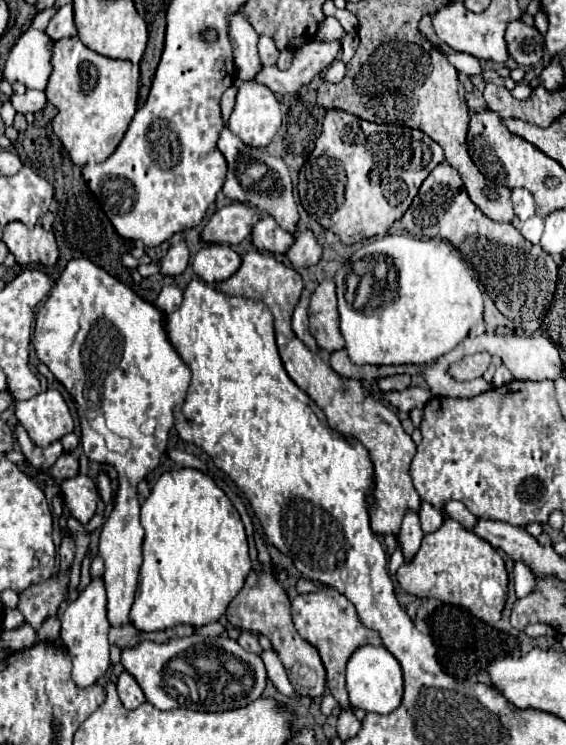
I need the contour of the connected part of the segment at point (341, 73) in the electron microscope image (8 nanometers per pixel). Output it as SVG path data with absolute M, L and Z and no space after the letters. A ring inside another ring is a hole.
M333 61L323 73L323 79L329 83L339 83L343 77L345 77L345 63L341 61Z

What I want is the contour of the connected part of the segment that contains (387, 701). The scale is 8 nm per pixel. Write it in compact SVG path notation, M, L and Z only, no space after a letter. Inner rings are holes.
M365 645L353 653L347 663L347 691L351 707L375 713L391 713L403 699L403 671L399 661L381 645Z

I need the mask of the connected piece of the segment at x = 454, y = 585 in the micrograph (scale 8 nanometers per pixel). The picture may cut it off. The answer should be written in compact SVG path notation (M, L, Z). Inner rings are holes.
M445 519L439 531L423 537L421 549L413 561L401 565L397 571L397 581L415 597L433 597L443 603L461 605L481 621L495 623L501 619L501 611L505 607L509 575L495 547L457 521Z

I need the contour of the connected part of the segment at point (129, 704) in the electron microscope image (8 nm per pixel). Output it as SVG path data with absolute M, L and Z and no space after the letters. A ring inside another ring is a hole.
M123 671L119 675L119 681L117 681L117 693L119 693L119 699L121 703L127 707L127 709L137 709L139 705L145 703L145 695L139 687L139 683L135 681L135 677L127 671Z

